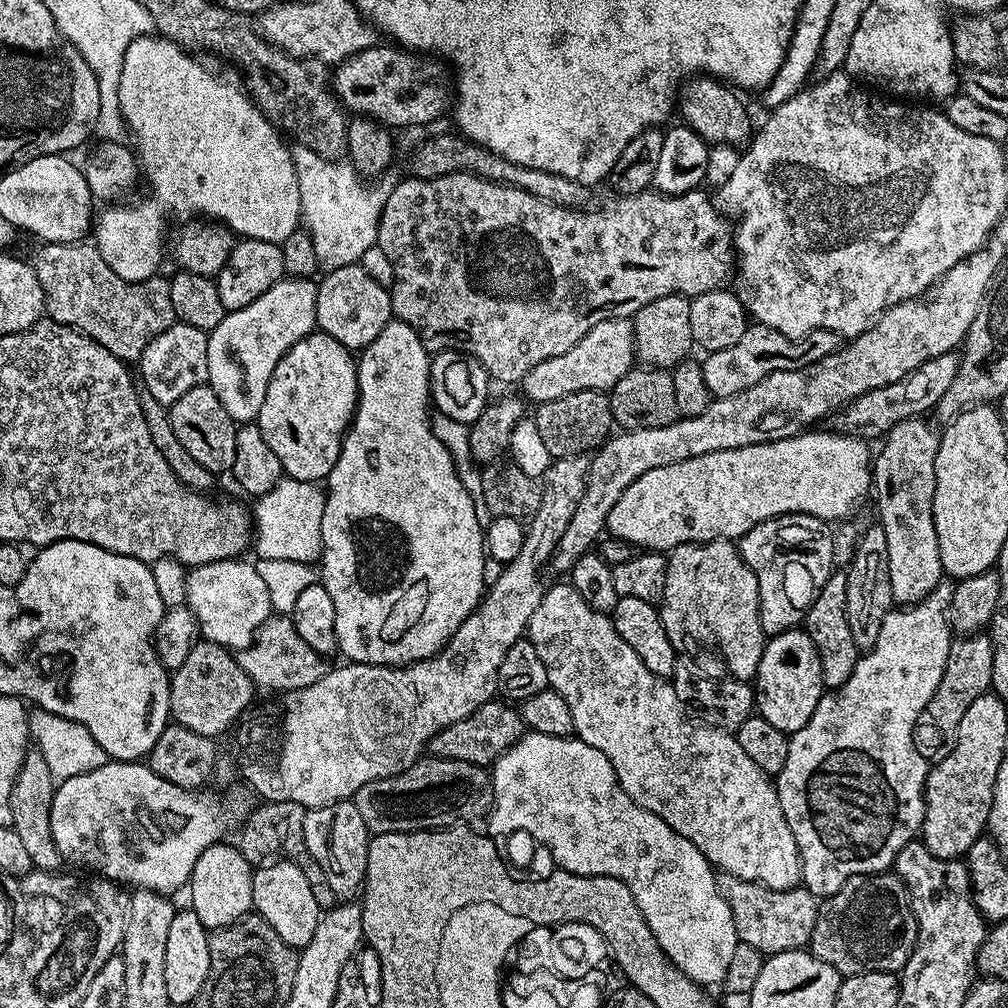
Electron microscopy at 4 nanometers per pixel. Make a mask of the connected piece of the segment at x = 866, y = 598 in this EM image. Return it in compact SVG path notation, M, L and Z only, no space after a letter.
M879 522L873 523L872 528L865 530L864 537L856 548L852 568L847 569L847 574L846 618L850 622L850 634L854 634L854 642L861 653L869 652L874 642L878 642L878 634L882 631L882 618L886 618L886 614L894 607L886 558L886 530L882 530Z

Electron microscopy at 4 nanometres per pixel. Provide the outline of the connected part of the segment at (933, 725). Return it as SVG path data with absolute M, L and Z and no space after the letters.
M977 634L953 639L950 654L946 658L946 670L942 674L942 682L938 682L934 698L926 702L926 710L922 710L914 726L914 746L929 765L942 762L942 758L946 758L946 754L954 750L958 738L958 725L961 724L968 707L978 698L982 698L982 694L990 691L993 670L994 650L991 635Z

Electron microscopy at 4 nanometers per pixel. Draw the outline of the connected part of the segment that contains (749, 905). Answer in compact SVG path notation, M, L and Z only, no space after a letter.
M722 871L716 872L716 885L722 898L726 898L726 906L730 906L739 943L754 946L754 950L763 952L765 957L804 950L811 945L820 904L807 888L797 886L790 890L770 890L764 884L746 882L733 872Z

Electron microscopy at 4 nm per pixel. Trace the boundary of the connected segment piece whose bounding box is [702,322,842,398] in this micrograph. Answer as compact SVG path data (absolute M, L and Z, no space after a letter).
M749 323L748 328L734 342L734 346L726 346L726 350L707 353L702 363L706 374L706 386L710 386L713 397L742 394L742 390L750 390L758 382L762 382L770 374L782 370L798 370L834 354L842 346L842 338L837 332L819 328L807 332L803 340L795 340L765 324Z

